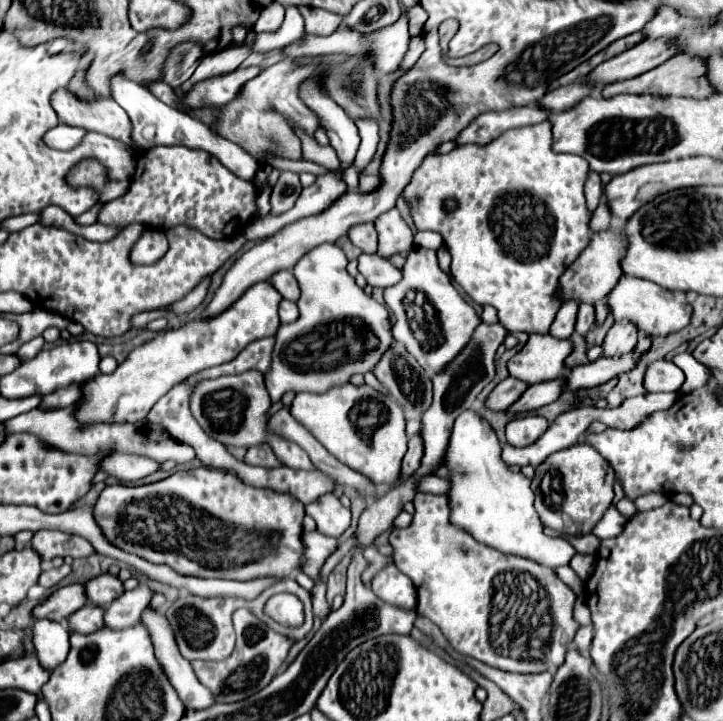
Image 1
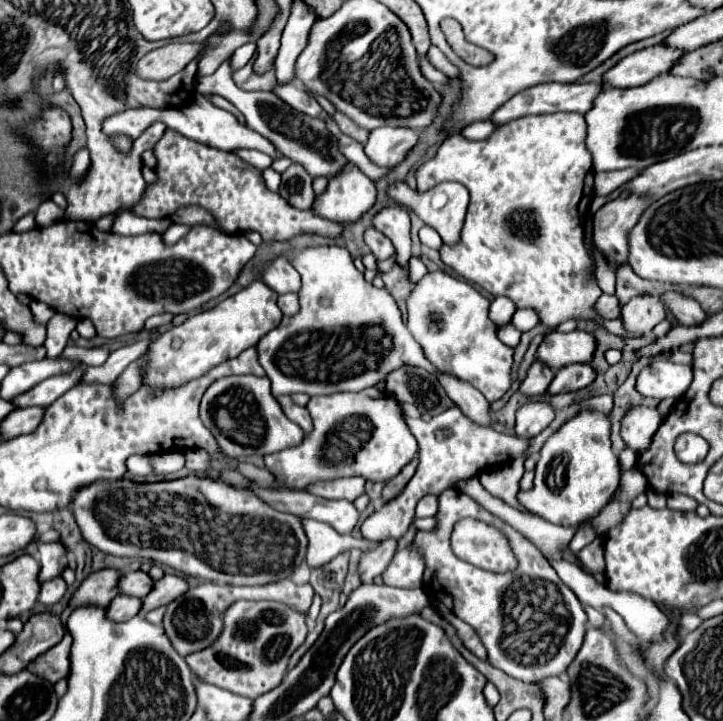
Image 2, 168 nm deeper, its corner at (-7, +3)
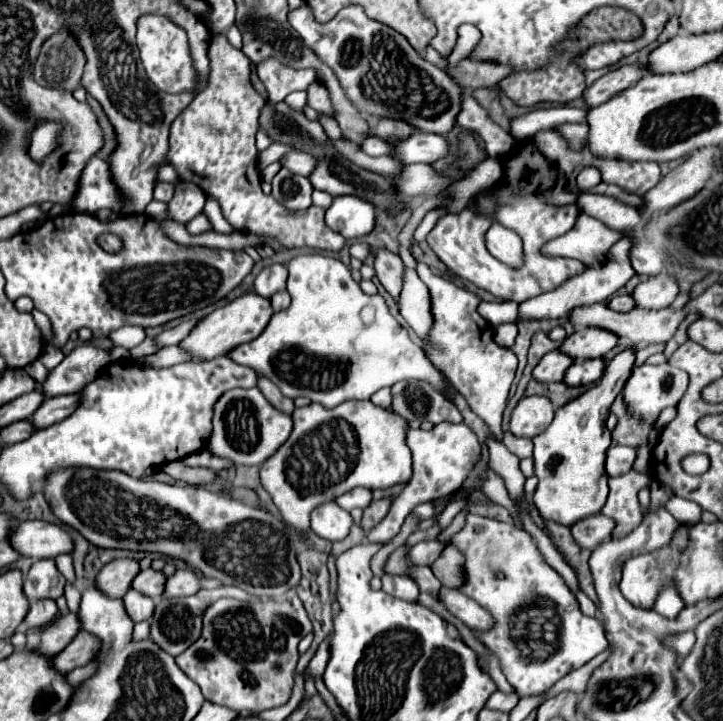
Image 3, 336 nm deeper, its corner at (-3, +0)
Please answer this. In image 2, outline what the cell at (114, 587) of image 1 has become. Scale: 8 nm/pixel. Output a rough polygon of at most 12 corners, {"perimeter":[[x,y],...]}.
{"perimeter":[[125,572],[121,594],[145,598],[153,580],[149,574]]}

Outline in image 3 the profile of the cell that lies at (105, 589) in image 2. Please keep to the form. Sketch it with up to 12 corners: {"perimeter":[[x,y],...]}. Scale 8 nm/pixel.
{"perimeter":[[115,559],[95,585],[121,599],[139,573],[139,561]]}

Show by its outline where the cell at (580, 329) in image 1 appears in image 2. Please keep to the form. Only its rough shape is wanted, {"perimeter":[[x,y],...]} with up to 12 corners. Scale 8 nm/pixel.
{"perimeter":[[603,294],[595,306],[605,318],[619,318],[617,296]]}

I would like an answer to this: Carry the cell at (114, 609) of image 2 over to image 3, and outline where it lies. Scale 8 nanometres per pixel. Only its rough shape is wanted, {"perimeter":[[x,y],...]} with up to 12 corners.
{"perimeter":[[129,589],[123,605],[135,623],[149,619],[155,601]]}

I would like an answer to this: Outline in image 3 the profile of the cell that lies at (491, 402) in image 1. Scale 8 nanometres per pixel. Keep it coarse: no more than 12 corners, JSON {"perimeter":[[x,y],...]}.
{"perimeter":[[551,351],[533,369],[533,379],[557,383],[571,357]]}

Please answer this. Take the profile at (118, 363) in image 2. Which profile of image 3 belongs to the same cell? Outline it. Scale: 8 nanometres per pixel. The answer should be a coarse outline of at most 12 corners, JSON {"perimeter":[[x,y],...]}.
{"perimeter":[[195,319],[163,331],[155,337],[159,347],[177,345],[187,337]]}

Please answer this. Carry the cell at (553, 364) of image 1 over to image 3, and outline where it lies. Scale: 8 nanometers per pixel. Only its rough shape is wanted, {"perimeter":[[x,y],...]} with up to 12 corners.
{"perimeter":[[585,327],[559,347],[573,361],[603,357],[617,335]]}

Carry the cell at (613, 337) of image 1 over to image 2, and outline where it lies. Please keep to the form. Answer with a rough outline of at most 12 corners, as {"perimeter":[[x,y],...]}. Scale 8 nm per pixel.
{"perimeter":[[657,294],[635,296],[621,310],[631,332],[651,332],[665,316]]}

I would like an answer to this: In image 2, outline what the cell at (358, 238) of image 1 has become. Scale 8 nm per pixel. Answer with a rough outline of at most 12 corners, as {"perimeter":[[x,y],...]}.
{"perimeter":[[379,230],[365,232],[365,244],[377,260],[393,258],[391,240]]}

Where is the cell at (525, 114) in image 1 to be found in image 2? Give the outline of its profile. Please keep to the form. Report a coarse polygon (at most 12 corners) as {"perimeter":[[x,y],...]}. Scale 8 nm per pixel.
{"perimeter":[[547,82],[515,94],[491,120],[587,114],[605,86]]}

